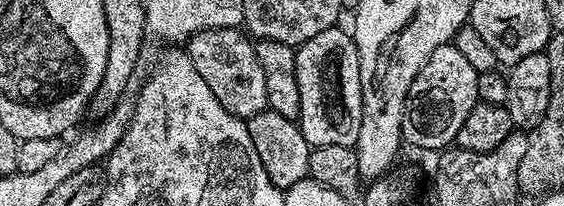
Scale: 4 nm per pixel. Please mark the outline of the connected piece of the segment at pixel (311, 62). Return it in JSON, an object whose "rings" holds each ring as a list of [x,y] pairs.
{"rings":[[[336,25],[325,29],[325,33],[317,33],[317,37],[309,37],[309,41],[299,44],[295,52],[295,68],[297,69],[297,93],[301,93],[301,109],[298,125],[308,145],[345,145],[354,147],[357,133],[361,133],[361,65],[354,38]]]}

